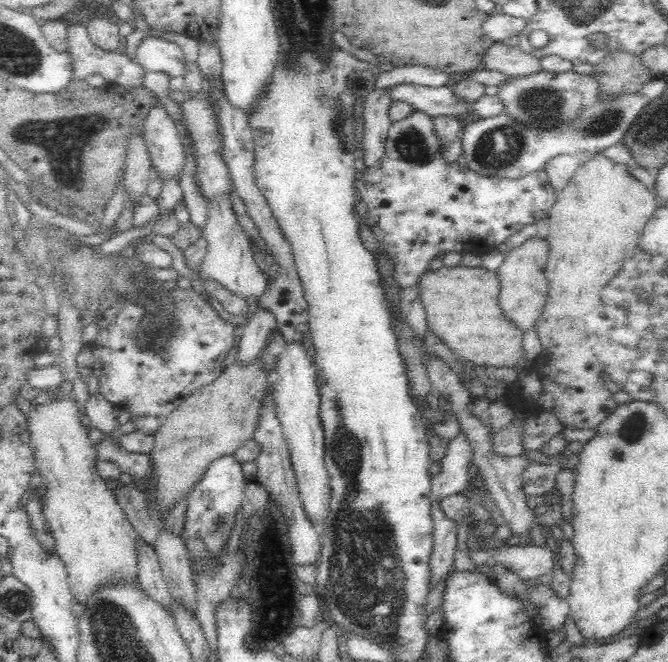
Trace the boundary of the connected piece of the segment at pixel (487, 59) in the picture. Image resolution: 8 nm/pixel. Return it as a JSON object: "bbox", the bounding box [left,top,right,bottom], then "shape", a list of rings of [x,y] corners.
{"bbox":[482,41,542,77],"shape":[[[498,41],[486,50],[486,56],[484,57],[482,68],[488,70],[498,70],[511,77],[524,77],[542,71],[542,64],[540,63],[540,59],[538,57],[524,52],[519,46],[509,47]]]}

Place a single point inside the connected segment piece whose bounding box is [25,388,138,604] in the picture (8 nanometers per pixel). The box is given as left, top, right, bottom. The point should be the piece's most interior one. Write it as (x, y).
(93, 537)

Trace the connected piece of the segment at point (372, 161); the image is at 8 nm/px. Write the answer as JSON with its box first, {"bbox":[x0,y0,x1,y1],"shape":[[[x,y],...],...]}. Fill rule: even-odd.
{"bbox":[359,88,393,167],"shape":[[[374,88],[374,90],[369,90],[365,96],[364,110],[361,127],[363,128],[364,138],[362,138],[362,143],[359,151],[359,159],[364,160],[366,167],[376,166],[379,158],[385,149],[385,142],[387,139],[388,130],[392,123],[390,119],[389,110],[393,102],[392,89],[390,88]]]}

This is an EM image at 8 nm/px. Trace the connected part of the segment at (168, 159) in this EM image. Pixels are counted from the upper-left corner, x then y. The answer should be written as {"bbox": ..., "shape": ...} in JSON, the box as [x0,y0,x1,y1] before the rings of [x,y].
{"bbox":[142,98,183,181],"shape":[[[156,98],[142,123],[151,165],[164,181],[174,175],[180,177],[183,169],[183,144],[174,118],[166,112],[166,106]]]}

